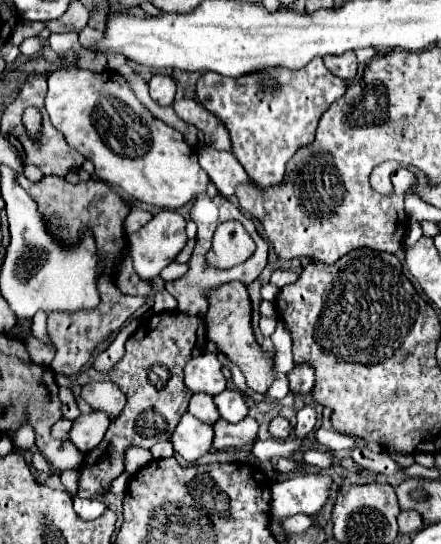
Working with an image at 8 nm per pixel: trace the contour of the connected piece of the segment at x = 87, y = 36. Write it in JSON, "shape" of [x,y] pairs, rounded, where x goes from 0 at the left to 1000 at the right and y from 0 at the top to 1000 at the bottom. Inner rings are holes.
{"shape":[[[188,50],[184,57],[179,57],[179,79],[193,86],[202,86],[202,83],[211,83],[215,75],[224,75],[234,64],[229,64],[229,57],[215,57],[215,53],[206,53],[206,50]]]}

